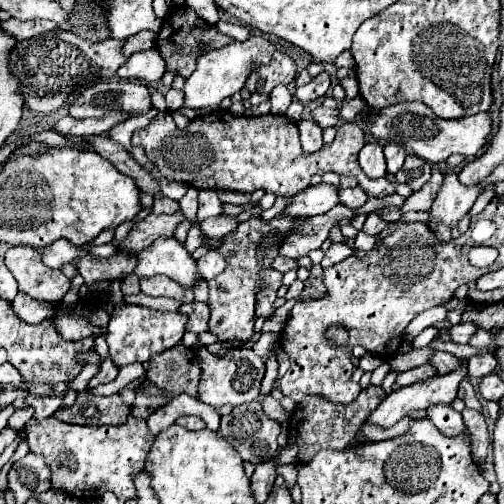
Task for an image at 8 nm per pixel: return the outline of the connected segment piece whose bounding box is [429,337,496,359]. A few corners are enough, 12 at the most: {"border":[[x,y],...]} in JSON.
{"border":[[439,337],[429,346],[462,359],[496,351],[476,350],[469,344],[443,342]]}

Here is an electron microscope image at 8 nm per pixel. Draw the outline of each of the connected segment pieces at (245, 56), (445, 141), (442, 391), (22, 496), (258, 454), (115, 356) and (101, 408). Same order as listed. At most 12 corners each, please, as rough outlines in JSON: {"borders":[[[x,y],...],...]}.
{"borders":[[[244,42],[202,54],[186,80],[184,102],[198,110],[236,94],[274,44]],[[422,102],[366,110],[376,140],[440,164],[476,156],[490,112],[442,120]],[[466,360],[450,374],[392,392],[368,420],[390,428],[412,410],[450,404]],[[30,452],[10,468],[16,502],[50,488],[50,468]],[[260,402],[222,416],[218,434],[242,460],[276,450],[280,424]],[[116,306],[106,334],[112,362],[146,362],[180,344],[188,318]],[[82,392],[76,404],[58,410],[68,424],[124,424],[130,408],[120,394]]]}

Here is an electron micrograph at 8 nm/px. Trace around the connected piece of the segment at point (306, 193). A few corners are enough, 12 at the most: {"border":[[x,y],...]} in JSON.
{"border":[[328,184],[292,196],[284,216],[316,216],[338,204]]}

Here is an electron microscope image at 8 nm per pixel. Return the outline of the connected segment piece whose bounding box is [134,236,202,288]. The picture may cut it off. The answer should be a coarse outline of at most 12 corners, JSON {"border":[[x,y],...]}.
{"border":[[174,236],[138,252],[136,276],[164,274],[184,288],[202,280]]}

